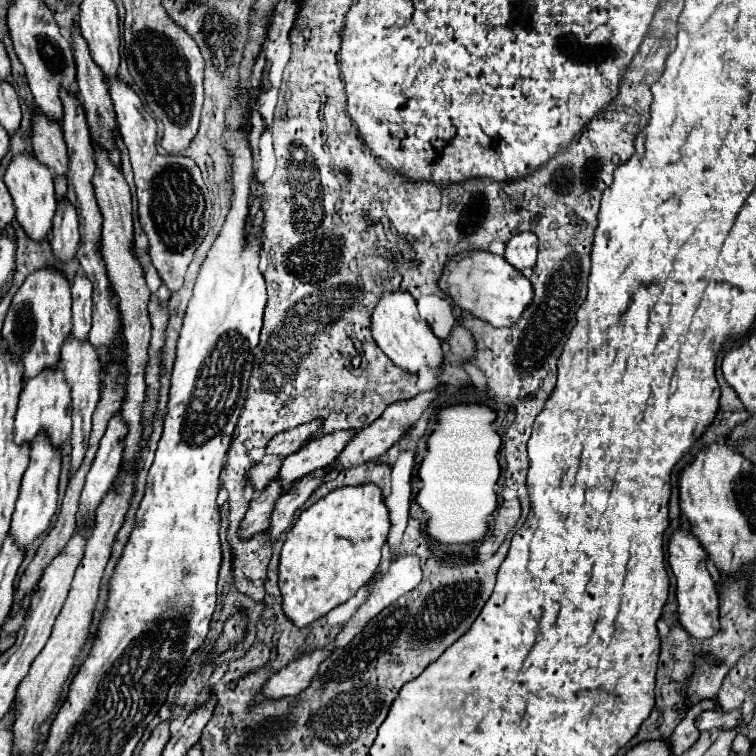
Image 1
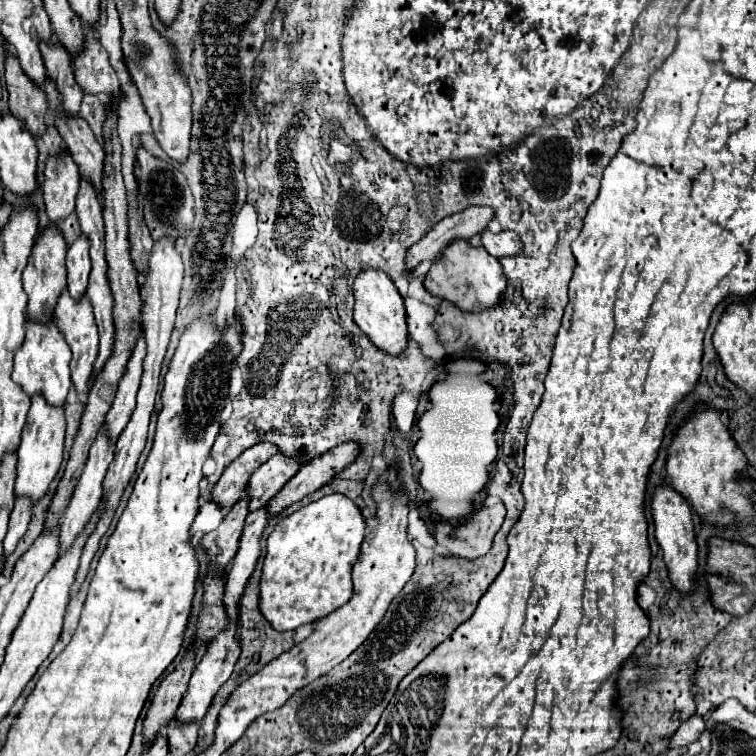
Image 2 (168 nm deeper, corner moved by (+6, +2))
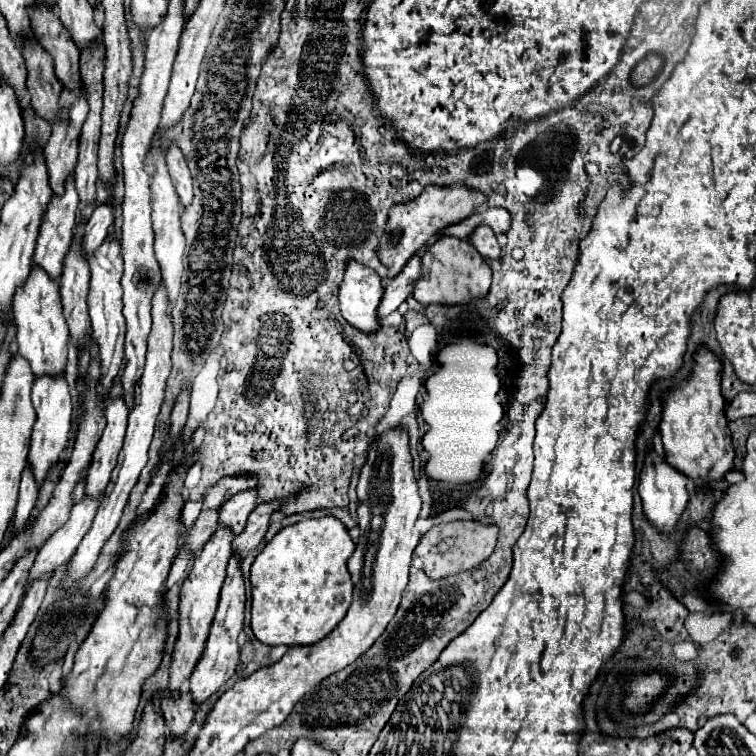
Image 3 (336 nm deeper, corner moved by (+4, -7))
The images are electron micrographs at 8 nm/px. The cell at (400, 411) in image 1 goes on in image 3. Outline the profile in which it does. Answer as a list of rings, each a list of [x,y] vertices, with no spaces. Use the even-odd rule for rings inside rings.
[[[261,503],[253,509],[253,513],[247,519],[245,531],[235,535],[231,541],[233,555],[237,555],[239,559],[245,559],[247,553],[253,551],[263,541],[269,527],[269,517],[275,509],[277,509],[277,503]]]

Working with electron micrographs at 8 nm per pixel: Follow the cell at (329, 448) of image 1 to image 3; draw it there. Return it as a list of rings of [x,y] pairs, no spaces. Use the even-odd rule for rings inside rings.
[[[251,489],[229,497],[219,509],[219,525],[231,529],[235,535],[241,533],[255,503],[257,503],[257,493]]]

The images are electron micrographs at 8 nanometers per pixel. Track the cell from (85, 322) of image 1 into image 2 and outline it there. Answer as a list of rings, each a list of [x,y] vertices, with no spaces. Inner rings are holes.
[[[79,236],[67,250],[67,290],[73,300],[81,300],[87,290],[91,262],[87,254],[87,238]]]

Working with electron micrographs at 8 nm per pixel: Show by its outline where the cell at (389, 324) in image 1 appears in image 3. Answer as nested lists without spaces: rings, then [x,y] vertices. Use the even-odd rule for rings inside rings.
[[[353,259],[347,261],[345,275],[339,285],[341,315],[361,331],[377,331],[377,303],[381,303],[381,291],[381,279],[373,269]]]

